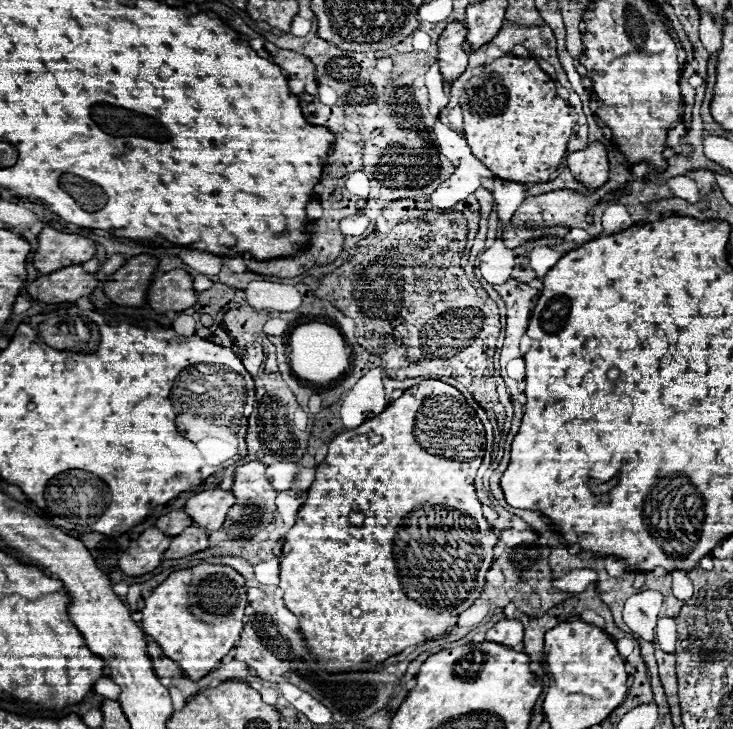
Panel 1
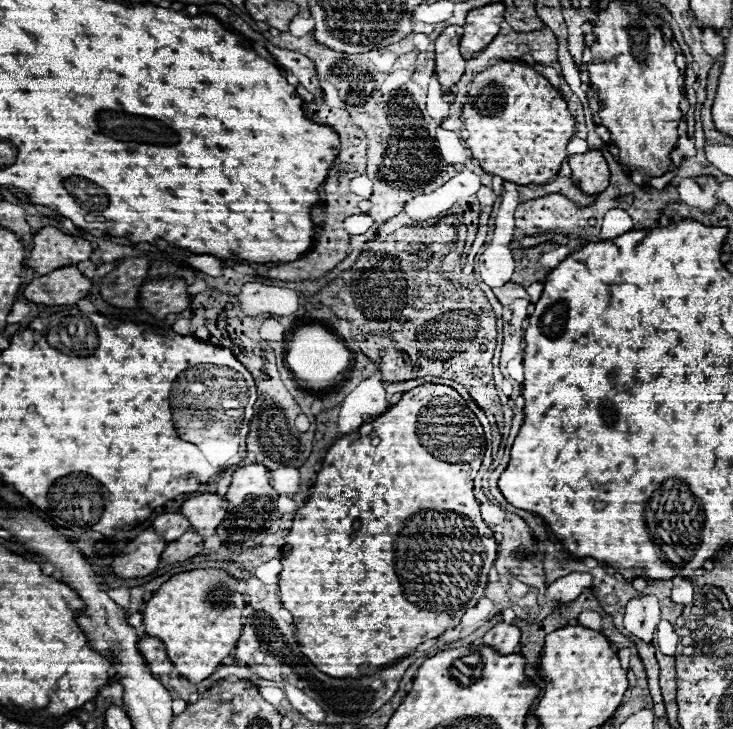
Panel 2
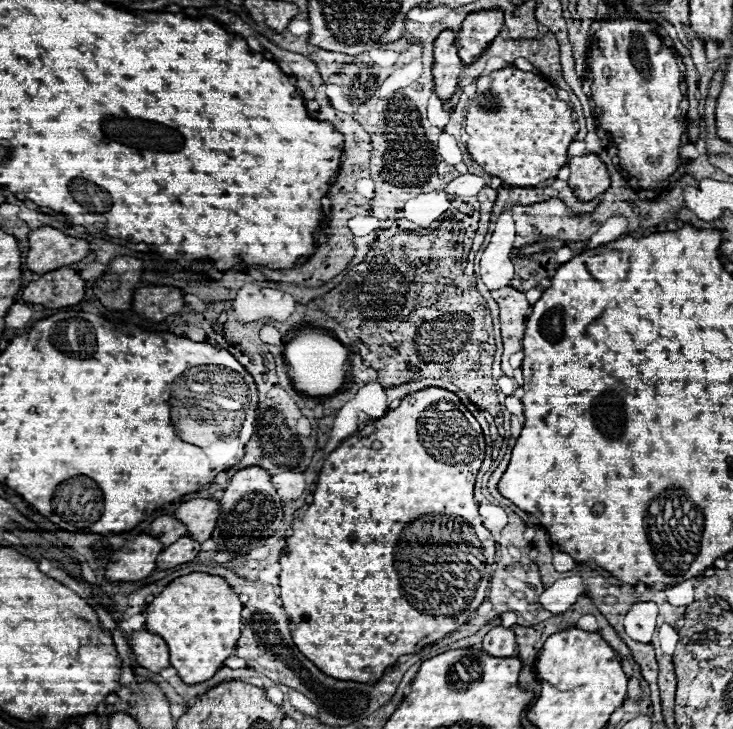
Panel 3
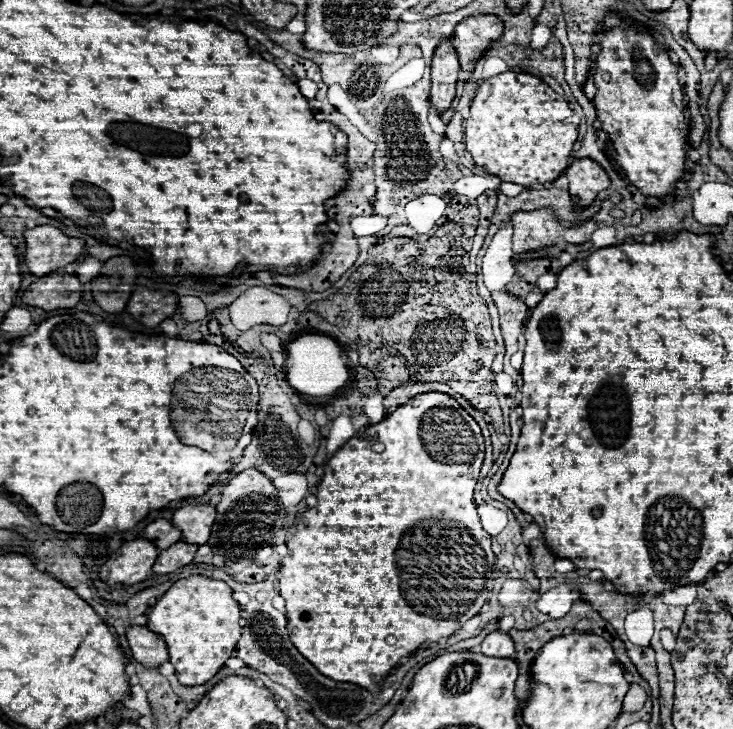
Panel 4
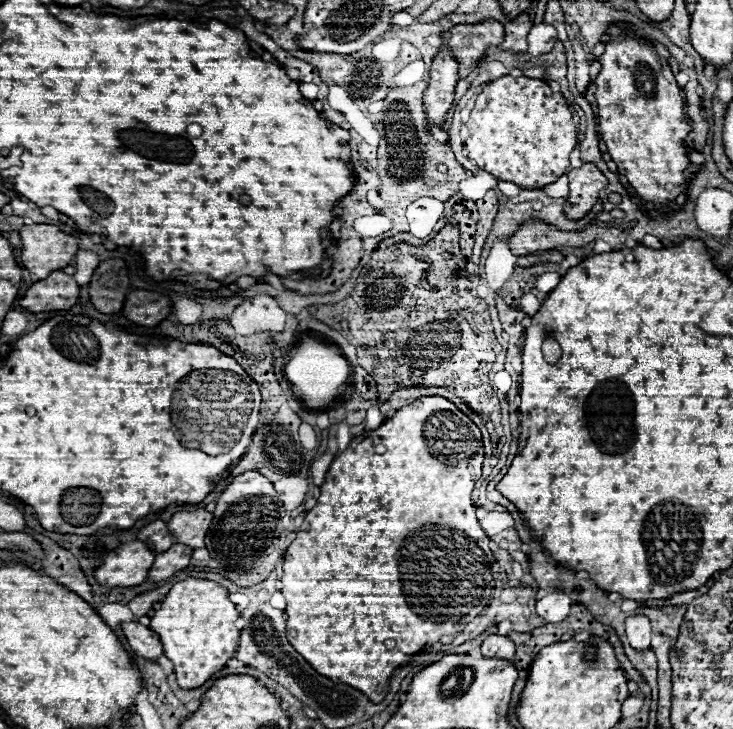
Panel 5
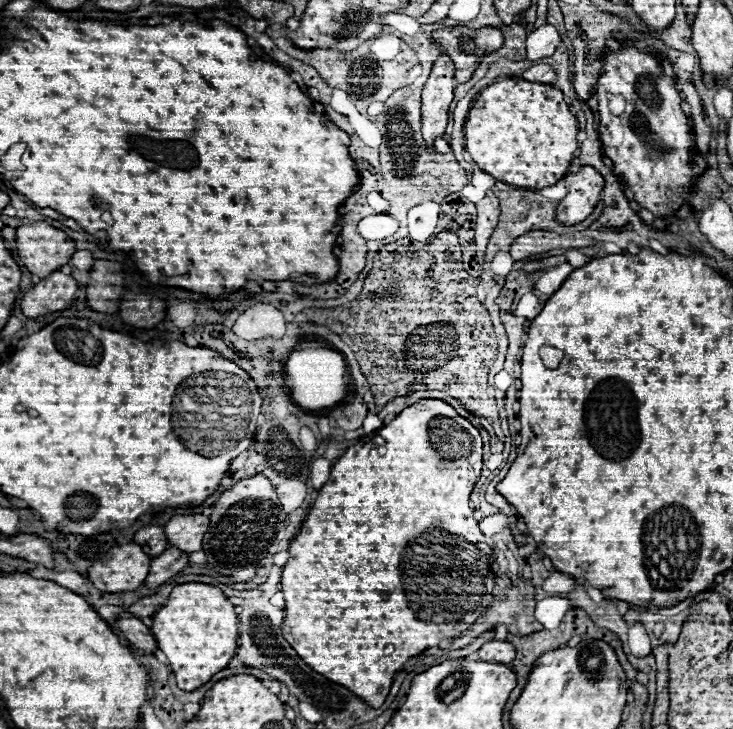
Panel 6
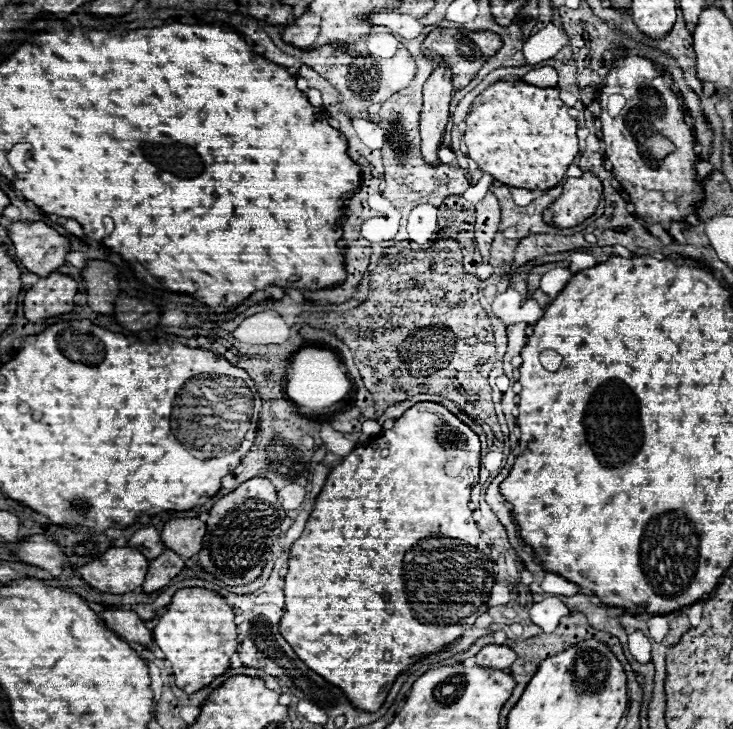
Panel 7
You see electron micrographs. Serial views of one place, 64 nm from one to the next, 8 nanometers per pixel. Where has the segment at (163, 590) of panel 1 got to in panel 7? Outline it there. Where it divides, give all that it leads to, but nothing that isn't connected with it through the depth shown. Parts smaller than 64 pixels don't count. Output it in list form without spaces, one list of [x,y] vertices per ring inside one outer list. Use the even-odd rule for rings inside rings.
[[[204,588],[178,590],[168,606],[168,612],[158,618],[152,634],[156,646],[166,654],[166,660],[174,668],[178,688],[188,694],[210,686],[218,676],[222,676],[230,668],[230,656],[238,648],[232,608],[220,594]]]

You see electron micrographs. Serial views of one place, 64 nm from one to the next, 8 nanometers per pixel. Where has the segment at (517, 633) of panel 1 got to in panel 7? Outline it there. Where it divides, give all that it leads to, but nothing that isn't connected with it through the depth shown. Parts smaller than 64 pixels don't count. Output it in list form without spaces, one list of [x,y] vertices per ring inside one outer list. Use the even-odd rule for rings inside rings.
[[[498,644],[484,646],[476,654],[476,664],[492,670],[508,670],[514,660],[516,660],[516,654],[508,646],[498,646]]]

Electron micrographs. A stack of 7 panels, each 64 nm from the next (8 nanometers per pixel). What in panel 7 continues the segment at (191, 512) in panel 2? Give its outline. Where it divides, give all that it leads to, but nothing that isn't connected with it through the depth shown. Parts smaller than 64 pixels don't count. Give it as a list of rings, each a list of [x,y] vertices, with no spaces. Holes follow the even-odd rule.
[[[176,518],[164,524],[160,538],[168,550],[176,550],[182,558],[192,558],[202,550],[204,534],[206,524],[198,518]]]

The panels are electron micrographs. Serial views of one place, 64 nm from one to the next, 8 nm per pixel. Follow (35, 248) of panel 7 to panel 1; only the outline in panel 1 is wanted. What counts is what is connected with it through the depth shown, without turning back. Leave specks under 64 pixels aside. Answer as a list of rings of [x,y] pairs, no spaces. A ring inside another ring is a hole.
[[[46,226],[38,234],[38,248],[34,252],[32,264],[40,274],[50,274],[64,266],[84,264],[94,258],[96,244],[78,234],[64,234],[56,228]]]

